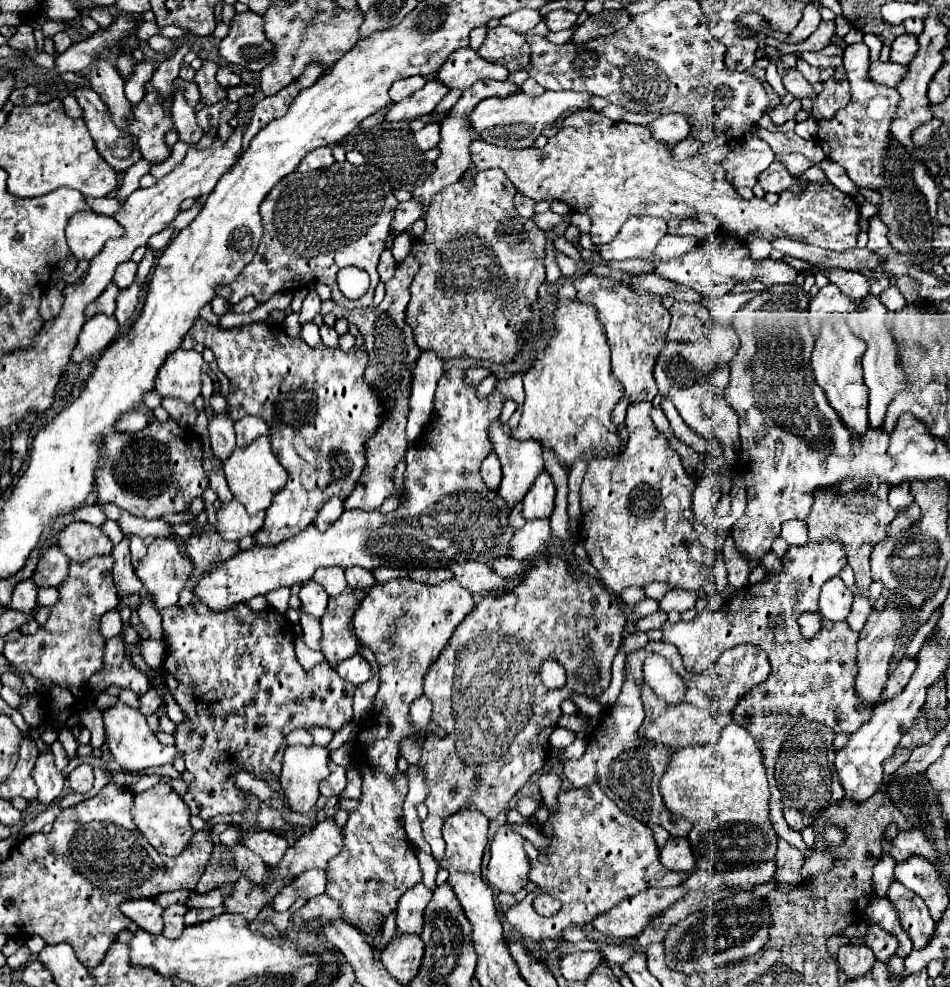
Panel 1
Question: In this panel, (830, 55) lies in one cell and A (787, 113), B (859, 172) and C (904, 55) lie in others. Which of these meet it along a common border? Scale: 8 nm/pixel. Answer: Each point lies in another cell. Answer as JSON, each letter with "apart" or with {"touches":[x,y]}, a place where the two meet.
{"A":"apart","B":{"touches":[842,58]},"C":"apart"}

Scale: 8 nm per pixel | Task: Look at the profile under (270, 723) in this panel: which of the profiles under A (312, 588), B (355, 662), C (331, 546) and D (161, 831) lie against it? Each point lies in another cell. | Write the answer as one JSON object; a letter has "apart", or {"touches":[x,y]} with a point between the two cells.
{"A":"apart","B":{"touches":[343,678]},"C":{"touches":[220,610]},"D":{"touches":[187,805]}}

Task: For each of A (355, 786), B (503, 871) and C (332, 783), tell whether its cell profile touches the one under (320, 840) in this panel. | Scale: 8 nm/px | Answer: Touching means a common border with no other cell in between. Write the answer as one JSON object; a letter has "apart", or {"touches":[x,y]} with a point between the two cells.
{"A":"apart","B":"apart","C":"apart"}

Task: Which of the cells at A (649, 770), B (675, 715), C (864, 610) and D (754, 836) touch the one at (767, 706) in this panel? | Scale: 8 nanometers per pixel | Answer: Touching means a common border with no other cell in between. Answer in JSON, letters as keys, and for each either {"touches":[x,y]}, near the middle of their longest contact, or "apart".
{"A":"apart","B":{"touches":[756,684]},"C":{"touches":[850,626]},"D":{"touches":[751,736]}}

